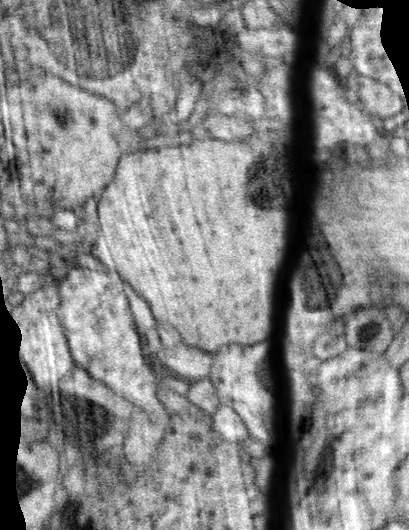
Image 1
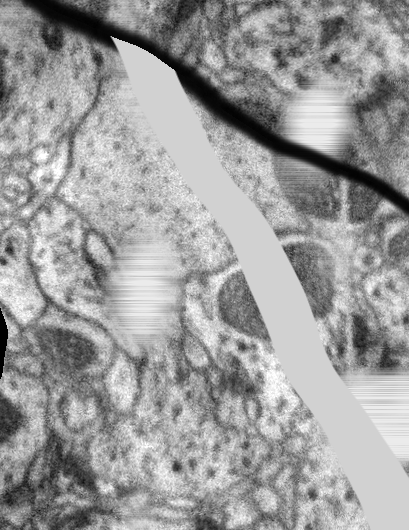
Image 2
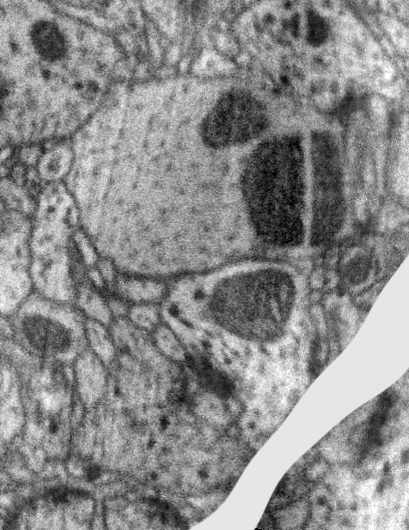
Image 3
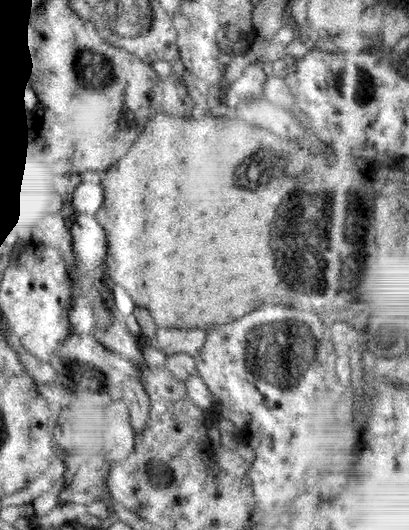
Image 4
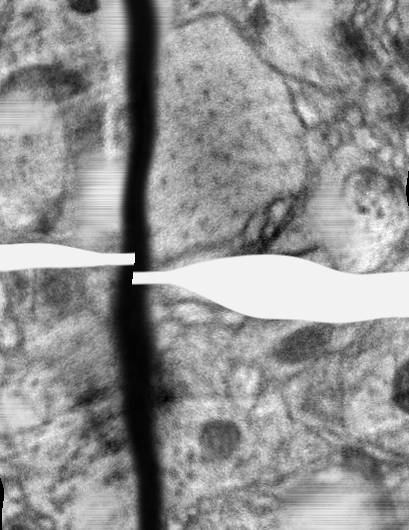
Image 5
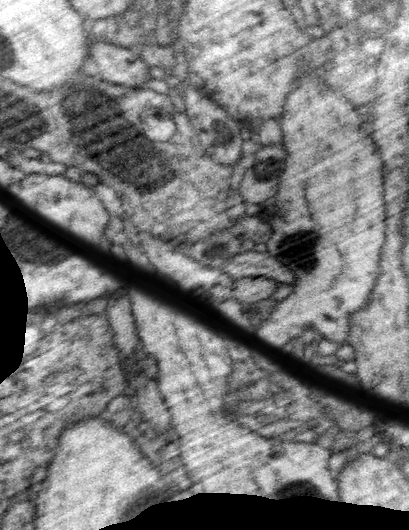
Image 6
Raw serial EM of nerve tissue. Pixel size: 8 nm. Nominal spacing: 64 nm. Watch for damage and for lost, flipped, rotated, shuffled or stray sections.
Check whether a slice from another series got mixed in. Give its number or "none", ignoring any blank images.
6

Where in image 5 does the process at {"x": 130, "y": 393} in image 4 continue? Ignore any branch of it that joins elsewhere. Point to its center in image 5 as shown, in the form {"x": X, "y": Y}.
{"x": 246, "y": 380}

